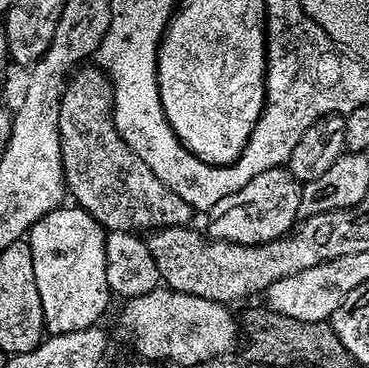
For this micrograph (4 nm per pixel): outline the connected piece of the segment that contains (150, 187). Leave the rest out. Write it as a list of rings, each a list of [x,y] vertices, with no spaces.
[[[99,67],[83,68],[74,70],[59,100],[63,180],[66,192],[75,196],[74,204],[99,222],[104,230],[117,233],[190,226],[193,216],[190,203],[169,191],[117,131],[111,104],[111,78]]]

